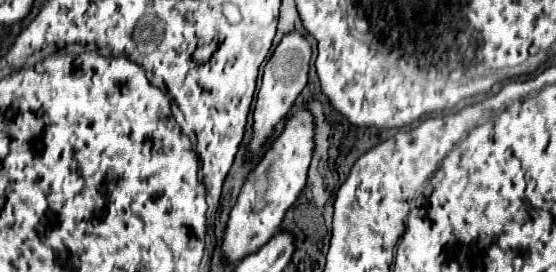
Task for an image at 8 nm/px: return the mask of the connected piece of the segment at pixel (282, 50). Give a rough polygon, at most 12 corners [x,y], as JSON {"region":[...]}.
{"region":[[284,35],[264,67],[250,155],[306,87],[312,47]]}

